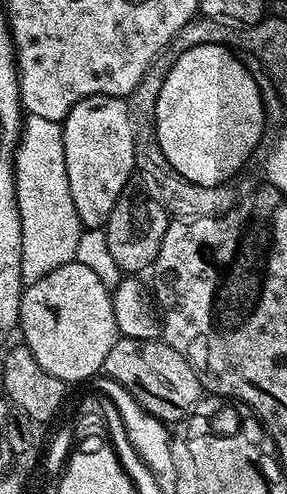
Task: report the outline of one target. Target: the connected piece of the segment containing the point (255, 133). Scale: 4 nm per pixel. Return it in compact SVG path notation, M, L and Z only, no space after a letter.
M217 43L187 49L175 65L171 66L171 71L163 82L163 89L160 90L158 104L155 105L158 143L175 172L187 177L195 185L207 186L226 183L236 176L267 131L261 91L262 84L251 77L251 73L230 48Z

